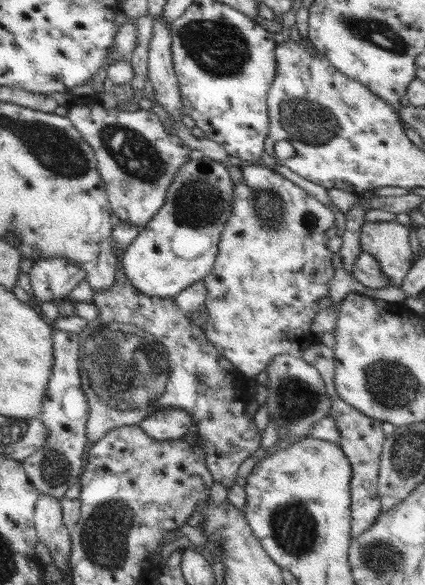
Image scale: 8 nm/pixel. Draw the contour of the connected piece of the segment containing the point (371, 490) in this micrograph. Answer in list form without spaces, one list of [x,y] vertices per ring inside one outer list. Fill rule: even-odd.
[[[340,395],[333,396],[333,407],[329,416],[336,419],[341,437],[338,444],[350,459],[353,468],[351,480],[353,530],[352,536],[358,537],[370,530],[382,514],[379,497],[381,456],[384,451],[387,434],[382,430],[382,422],[366,416],[363,412],[350,406]]]

